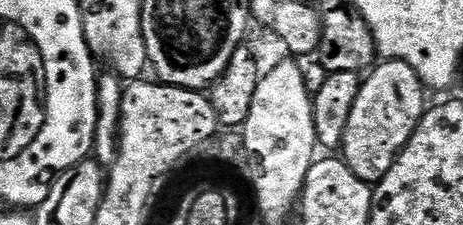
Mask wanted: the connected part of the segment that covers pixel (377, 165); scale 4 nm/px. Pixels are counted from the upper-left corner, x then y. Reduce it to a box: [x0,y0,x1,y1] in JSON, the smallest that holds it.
[341,61,424,184]

